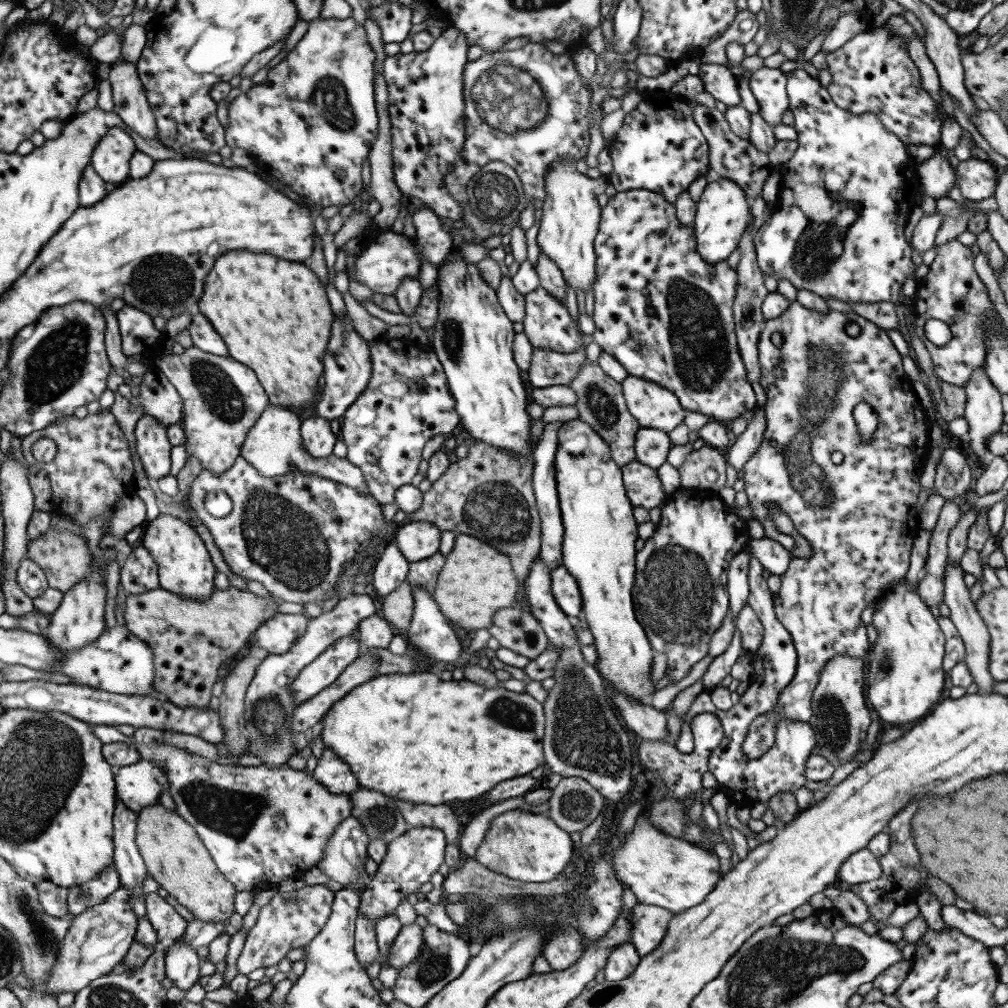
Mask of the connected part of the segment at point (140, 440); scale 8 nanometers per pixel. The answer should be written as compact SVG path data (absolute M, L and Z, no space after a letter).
M144 414L135 426L136 451L150 482L169 476L170 444L167 428L153 416Z

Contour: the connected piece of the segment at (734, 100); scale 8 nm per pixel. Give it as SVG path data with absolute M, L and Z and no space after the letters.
M703 62L697 75L703 80L704 90L715 100L724 102L727 107L741 104L739 81L727 65Z

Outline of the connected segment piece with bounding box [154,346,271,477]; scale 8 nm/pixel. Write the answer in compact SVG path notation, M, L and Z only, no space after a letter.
M196 346L184 349L182 354L162 355L154 366L176 387L182 397L183 417L180 423L185 432L187 456L195 456L200 461L202 469L212 472L216 477L232 469L235 461L240 457L241 446L248 431L271 404L257 374L230 356L218 356L200 350Z

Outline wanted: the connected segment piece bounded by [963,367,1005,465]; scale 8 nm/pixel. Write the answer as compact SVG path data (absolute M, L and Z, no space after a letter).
M984 367L975 368L963 387L967 394L963 416L968 421L969 444L987 465L991 457L987 450L988 437L1000 431L1004 422L1001 392L992 384Z

